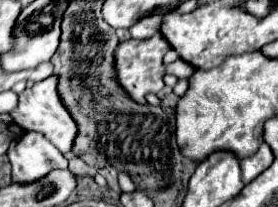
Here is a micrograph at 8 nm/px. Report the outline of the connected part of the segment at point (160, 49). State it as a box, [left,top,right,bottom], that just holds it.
[115,35,195,105]

